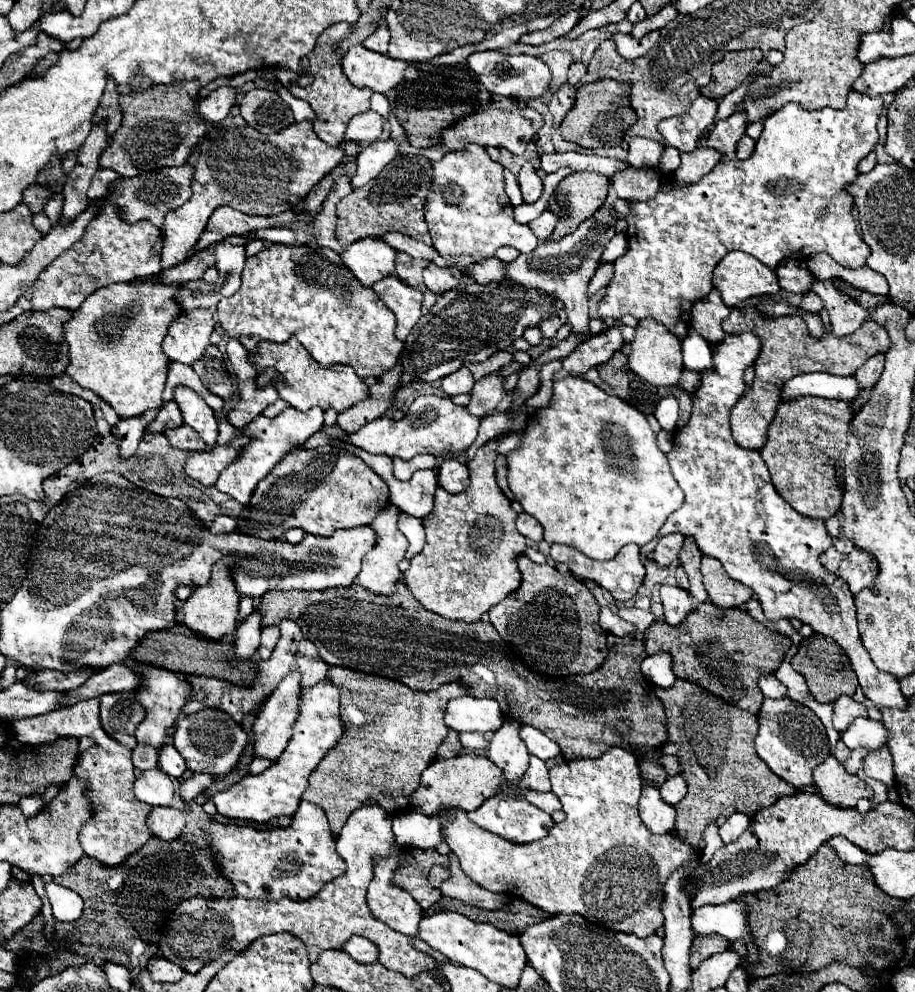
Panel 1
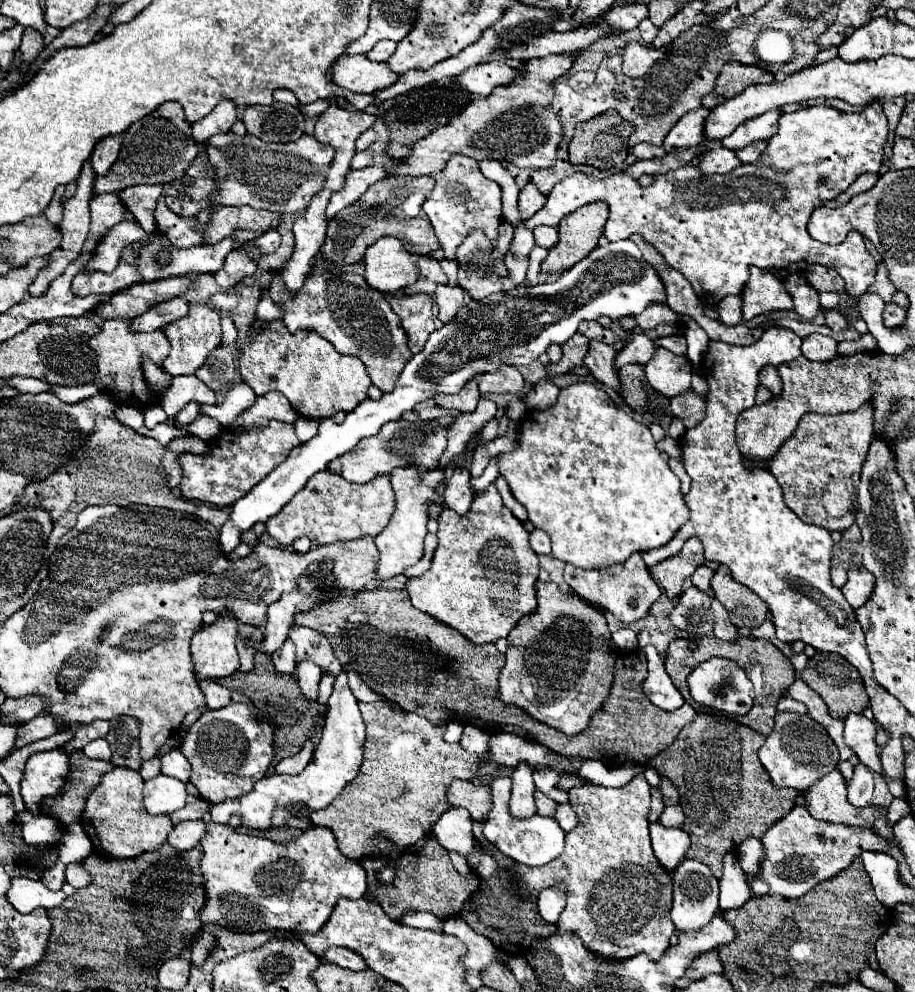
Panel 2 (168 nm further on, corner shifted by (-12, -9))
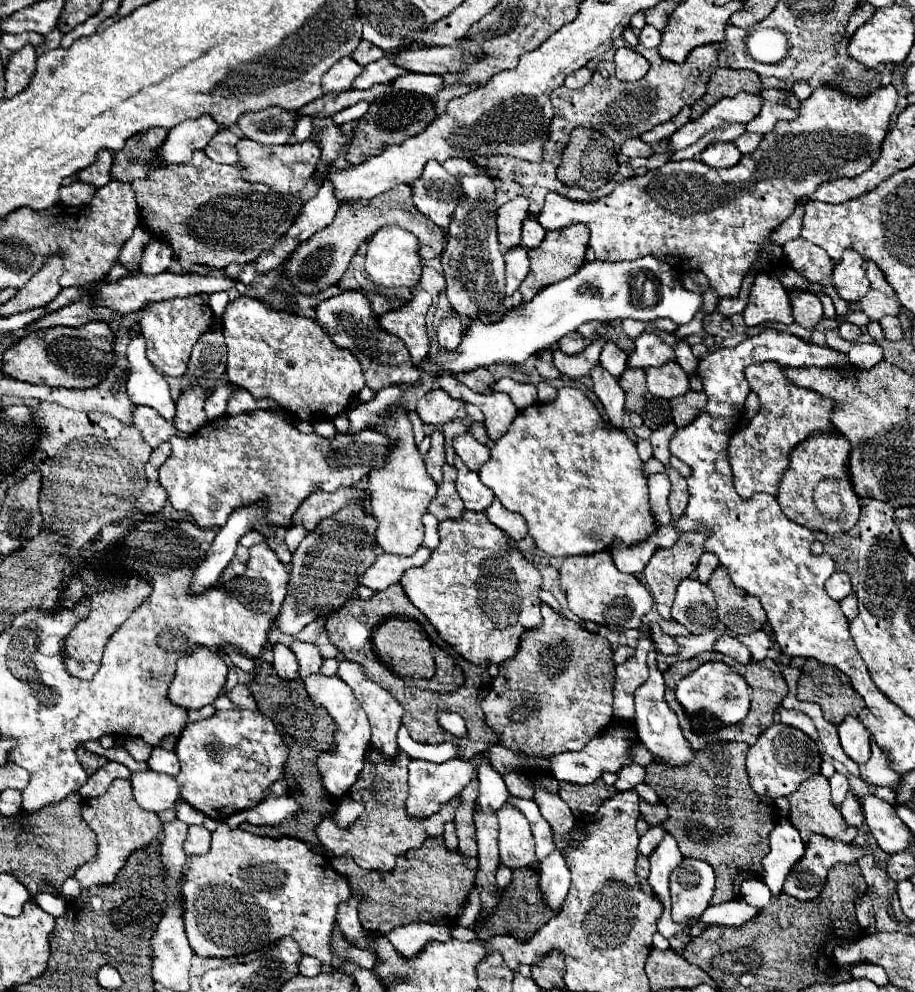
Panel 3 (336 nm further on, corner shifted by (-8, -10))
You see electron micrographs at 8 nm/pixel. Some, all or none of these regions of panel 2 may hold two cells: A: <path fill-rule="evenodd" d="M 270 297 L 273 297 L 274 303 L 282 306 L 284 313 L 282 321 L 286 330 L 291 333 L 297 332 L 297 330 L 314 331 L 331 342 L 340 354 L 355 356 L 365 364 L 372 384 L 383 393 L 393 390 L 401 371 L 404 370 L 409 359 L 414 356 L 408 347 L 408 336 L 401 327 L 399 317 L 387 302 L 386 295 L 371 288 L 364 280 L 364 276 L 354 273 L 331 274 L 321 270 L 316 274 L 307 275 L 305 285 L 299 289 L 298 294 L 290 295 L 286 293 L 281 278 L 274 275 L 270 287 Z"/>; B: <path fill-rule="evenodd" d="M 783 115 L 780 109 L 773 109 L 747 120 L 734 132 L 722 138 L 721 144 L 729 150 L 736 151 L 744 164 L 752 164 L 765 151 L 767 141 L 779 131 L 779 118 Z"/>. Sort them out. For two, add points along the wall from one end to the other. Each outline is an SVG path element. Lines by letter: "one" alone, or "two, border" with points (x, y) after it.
A: one
B: two, border (766, 141), (764, 139), (757, 139), (735, 150)

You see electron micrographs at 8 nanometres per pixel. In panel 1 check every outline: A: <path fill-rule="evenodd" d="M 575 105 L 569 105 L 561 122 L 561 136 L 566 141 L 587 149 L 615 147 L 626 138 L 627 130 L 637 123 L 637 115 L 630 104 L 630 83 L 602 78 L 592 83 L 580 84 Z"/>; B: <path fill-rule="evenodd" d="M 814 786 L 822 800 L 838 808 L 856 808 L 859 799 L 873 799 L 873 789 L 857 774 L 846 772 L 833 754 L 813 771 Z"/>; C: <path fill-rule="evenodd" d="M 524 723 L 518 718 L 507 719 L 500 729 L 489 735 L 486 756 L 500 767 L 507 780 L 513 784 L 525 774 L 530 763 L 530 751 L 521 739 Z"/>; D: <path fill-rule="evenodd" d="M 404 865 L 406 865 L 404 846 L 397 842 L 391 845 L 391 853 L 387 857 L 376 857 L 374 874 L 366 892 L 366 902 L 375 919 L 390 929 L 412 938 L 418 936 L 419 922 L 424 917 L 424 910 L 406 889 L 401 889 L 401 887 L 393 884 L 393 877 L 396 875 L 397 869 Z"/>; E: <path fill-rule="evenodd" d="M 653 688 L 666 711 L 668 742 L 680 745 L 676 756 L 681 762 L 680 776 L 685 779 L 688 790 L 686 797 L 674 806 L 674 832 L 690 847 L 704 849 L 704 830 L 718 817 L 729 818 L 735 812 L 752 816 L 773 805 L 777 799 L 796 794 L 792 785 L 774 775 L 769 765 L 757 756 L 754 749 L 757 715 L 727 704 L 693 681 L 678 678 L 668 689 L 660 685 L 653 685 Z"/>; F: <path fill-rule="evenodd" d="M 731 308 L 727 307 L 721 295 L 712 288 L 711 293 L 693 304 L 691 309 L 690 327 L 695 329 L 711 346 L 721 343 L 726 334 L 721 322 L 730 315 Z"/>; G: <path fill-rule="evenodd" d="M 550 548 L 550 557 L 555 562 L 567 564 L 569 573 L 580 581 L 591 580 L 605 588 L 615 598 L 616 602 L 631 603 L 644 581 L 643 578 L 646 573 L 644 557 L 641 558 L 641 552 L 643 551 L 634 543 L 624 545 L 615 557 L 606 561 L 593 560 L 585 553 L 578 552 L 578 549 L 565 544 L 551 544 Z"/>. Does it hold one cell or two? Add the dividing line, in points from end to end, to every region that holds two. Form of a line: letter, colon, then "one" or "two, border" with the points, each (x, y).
A: one
B: one
C: one
D: one
E: one
F: one
G: one

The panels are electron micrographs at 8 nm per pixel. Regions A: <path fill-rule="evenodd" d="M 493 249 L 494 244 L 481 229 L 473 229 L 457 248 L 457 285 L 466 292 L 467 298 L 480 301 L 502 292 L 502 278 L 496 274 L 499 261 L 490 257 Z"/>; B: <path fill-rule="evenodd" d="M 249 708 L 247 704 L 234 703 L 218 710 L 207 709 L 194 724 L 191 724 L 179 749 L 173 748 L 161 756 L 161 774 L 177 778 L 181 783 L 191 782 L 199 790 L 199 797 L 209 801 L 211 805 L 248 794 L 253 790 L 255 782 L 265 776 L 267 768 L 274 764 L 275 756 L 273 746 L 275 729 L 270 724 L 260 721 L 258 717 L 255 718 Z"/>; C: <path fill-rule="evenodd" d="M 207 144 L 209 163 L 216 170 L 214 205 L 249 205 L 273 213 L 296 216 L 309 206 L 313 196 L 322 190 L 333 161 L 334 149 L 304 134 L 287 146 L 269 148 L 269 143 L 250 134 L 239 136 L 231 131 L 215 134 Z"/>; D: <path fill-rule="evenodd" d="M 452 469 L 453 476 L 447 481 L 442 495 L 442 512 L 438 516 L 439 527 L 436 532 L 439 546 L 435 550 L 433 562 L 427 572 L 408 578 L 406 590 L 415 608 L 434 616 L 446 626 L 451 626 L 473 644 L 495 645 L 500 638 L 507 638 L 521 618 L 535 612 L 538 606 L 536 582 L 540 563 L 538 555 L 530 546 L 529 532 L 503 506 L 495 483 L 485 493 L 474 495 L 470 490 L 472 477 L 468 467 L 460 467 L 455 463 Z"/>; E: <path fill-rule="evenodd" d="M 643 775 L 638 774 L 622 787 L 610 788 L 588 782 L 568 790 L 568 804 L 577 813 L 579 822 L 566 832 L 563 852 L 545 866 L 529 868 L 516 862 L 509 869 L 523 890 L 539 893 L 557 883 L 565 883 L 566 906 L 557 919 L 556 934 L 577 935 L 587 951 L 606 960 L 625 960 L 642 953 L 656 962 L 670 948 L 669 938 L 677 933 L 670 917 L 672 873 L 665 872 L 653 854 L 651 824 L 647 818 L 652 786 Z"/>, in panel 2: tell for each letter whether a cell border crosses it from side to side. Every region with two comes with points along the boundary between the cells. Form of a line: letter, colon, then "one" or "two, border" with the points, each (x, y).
A: one
B: two, border (177, 749), (190, 766), (189, 781)
C: one
D: two, border (474, 495), (470, 508), (462, 515), (453, 509), (442, 507)
E: one

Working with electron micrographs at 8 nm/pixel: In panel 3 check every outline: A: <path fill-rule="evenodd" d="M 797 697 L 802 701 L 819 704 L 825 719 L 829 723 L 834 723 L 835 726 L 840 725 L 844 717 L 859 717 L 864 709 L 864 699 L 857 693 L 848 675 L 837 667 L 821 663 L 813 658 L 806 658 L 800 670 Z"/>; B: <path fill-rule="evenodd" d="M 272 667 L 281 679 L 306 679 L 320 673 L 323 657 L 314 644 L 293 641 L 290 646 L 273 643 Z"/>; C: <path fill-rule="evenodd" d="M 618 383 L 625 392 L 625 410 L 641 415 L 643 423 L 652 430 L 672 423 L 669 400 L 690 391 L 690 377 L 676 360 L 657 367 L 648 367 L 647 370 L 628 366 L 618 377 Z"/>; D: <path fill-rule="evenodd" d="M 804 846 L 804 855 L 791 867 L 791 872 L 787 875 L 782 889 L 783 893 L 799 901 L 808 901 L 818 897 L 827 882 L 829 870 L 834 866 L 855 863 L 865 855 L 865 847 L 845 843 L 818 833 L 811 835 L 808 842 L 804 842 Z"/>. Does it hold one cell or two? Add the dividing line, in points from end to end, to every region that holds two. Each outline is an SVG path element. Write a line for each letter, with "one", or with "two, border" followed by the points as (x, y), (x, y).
A: one
B: two, border (290, 646), (298, 664), (298, 677)
C: two, border (646, 370), (646, 388), (652, 394), (668, 400)
D: one

